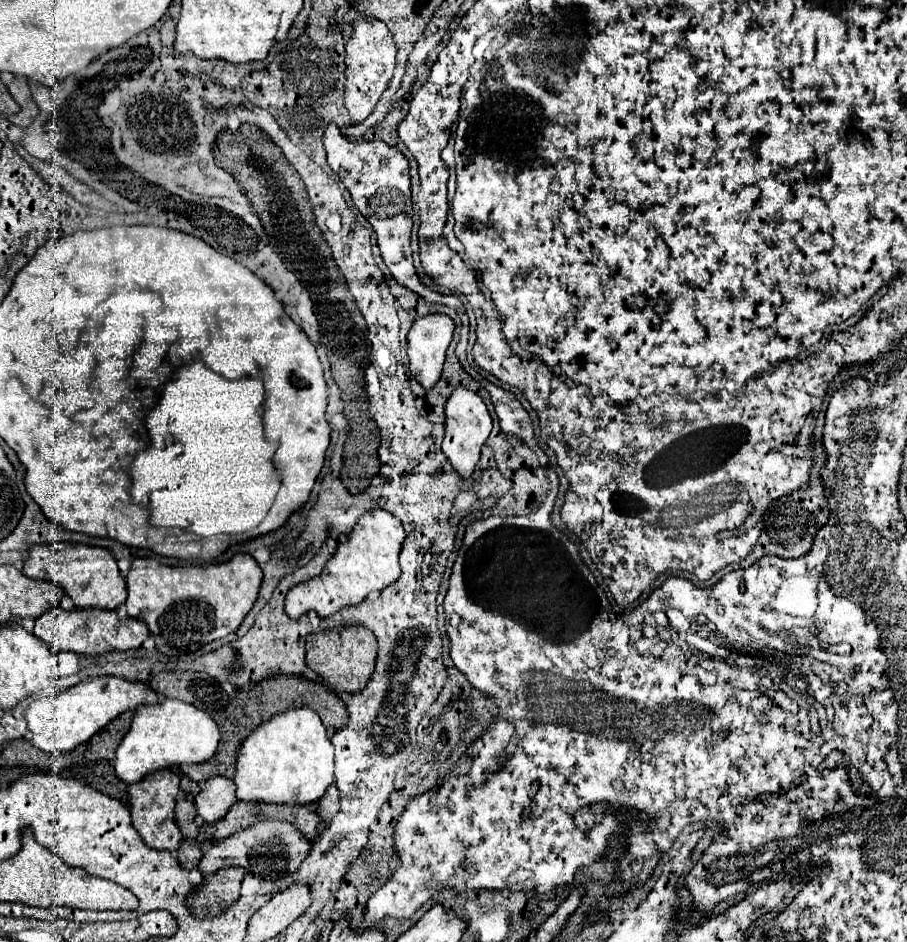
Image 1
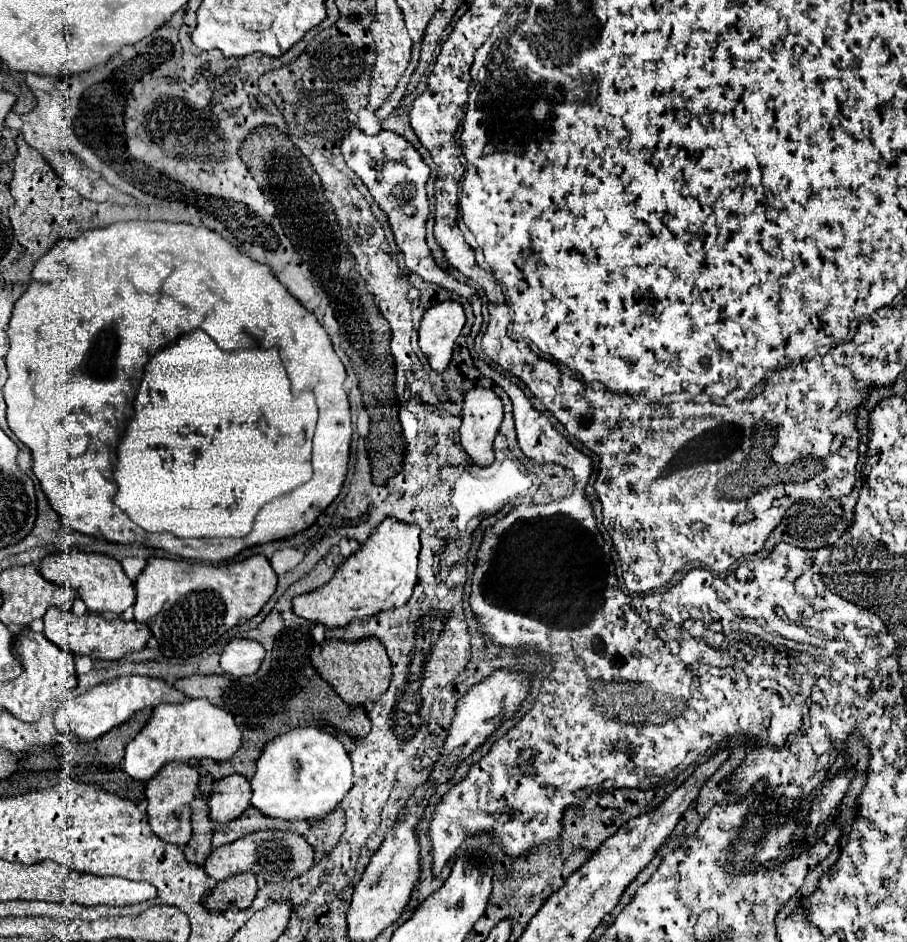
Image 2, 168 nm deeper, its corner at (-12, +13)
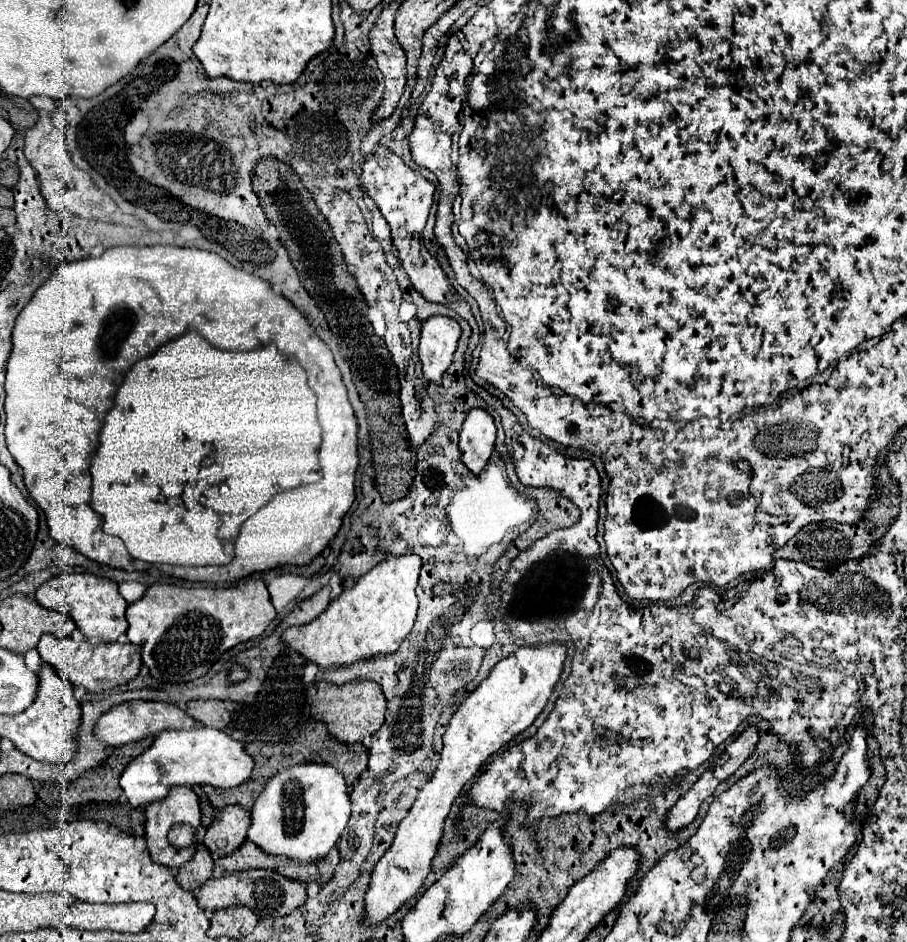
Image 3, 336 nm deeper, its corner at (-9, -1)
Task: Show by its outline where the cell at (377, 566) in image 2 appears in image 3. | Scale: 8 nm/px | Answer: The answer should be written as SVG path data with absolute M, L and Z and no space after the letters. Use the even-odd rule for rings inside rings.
M389 556L389 560L361 576L351 590L343 590L337 600L331 602L317 620L313 620L313 624L307 624L307 628L289 628L281 638L307 662L313 662L323 670L393 654L411 632L417 616L415 586L419 570L419 556Z

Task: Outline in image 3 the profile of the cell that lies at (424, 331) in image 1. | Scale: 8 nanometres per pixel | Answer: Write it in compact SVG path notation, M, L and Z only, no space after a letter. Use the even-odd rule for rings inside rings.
M431 316L421 326L419 358L423 364L423 376L435 384L441 382L443 372L453 360L457 340L461 336L459 324L449 316Z

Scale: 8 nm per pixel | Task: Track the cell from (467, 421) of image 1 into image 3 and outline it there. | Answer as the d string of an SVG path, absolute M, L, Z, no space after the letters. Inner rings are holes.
M473 408L467 414L467 420L461 428L459 448L463 464L473 474L481 474L495 448L495 424L485 410Z

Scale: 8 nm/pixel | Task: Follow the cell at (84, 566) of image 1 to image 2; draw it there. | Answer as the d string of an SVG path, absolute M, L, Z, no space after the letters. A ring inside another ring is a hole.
M72 550L66 554L50 554L40 562L40 574L50 580L68 586L78 592L90 612L98 614L122 614L128 606L134 604L134 584L126 576L122 564L106 554L96 552L80 552Z

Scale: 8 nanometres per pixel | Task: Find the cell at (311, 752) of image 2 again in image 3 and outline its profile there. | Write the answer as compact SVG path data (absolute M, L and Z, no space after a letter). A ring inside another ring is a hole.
M297 764L269 780L253 806L253 822L247 840L261 852L285 856L297 862L321 860L343 834L351 802L343 776L327 764Z

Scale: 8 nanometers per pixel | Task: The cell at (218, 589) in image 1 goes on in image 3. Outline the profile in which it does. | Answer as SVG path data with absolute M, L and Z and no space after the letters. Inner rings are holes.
M259 578L235 586L181 588L153 584L139 602L127 608L127 638L131 644L141 646L141 660L155 680L185 684L205 676L233 646L259 638L275 616L267 586Z

